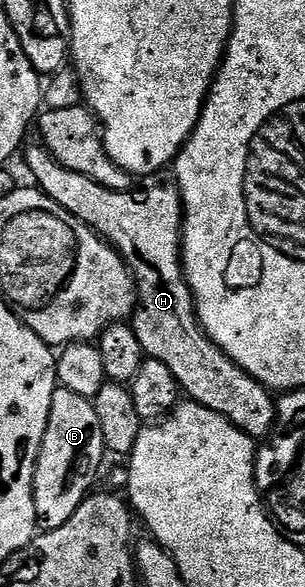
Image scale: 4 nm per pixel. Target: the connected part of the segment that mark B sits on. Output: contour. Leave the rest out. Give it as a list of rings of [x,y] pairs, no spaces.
[[[56,387],[53,402],[49,406],[49,422],[45,426],[41,450],[35,463],[35,523],[39,532],[57,530],[65,526],[69,518],[73,518],[77,506],[81,506],[83,499],[96,487],[95,479],[99,476],[103,456],[105,457],[105,449],[101,438],[101,421],[97,419],[94,403],[81,394],[73,394],[73,390]]]

